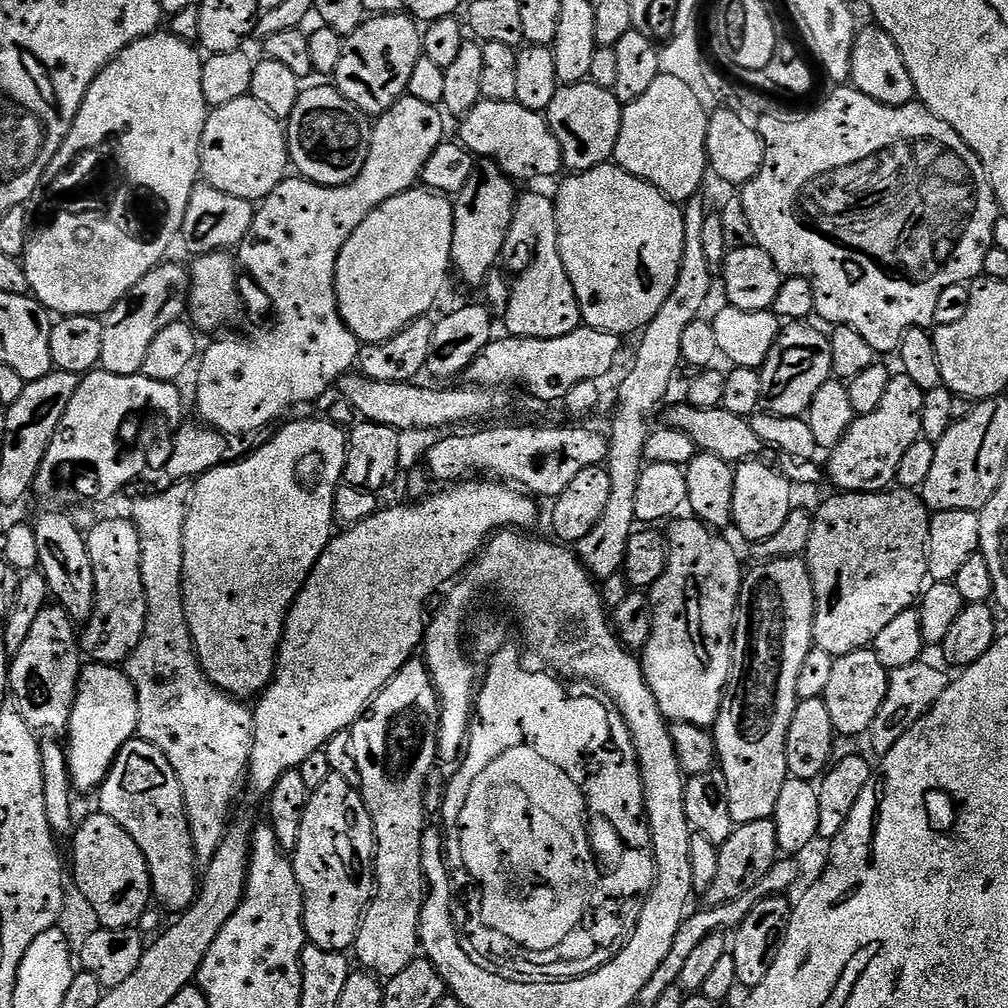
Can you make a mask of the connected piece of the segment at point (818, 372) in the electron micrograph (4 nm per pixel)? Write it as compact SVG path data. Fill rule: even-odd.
M808 322L789 323L781 331L780 337L776 339L764 367L759 369L762 378L763 411L772 412L775 416L804 416L810 402L814 402L814 394L818 394L818 390L822 390L826 381L833 379L828 336L820 333L816 328L811 328L810 325L811 323Z

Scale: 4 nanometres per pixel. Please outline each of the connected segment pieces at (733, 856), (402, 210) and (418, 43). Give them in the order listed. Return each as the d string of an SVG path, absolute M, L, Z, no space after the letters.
M769 818L741 824L733 830L725 844L719 845L718 875L706 894L709 905L729 904L738 898L755 893L776 865L780 847L775 819Z
M425 186L407 188L394 198L386 198L350 234L336 267L336 297L344 325L356 336L361 345L384 344L404 328L429 315L436 299L448 284L448 272L453 271L452 239L454 238L453 201L447 195Z
M404 12L372 14L365 19L354 34L346 37L342 50L342 62L338 62L334 73L334 86L358 110L362 110L369 118L379 118L383 112L390 110L394 102L405 95L410 82L410 74L414 66L418 66L422 55L422 28L411 15Z

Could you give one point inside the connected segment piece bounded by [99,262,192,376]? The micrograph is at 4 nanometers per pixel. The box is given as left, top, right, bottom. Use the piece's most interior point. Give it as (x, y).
(162, 297)

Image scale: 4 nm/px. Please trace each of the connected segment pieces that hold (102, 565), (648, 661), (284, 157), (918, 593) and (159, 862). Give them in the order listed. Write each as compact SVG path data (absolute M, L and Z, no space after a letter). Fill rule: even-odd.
M101 519L92 533L86 536L88 549L90 550L90 562L94 566L94 582L96 583L96 608L92 612L92 618L83 629L79 637L83 655L89 661L98 664L123 665L132 656L132 651L142 642L142 634L146 630L146 590L142 586L142 542L140 530L132 523L131 519L106 520Z
M676 518L667 525L666 539L668 541L668 565L662 574L662 578L658 578L658 582L654 582L650 589L650 599L652 601L652 633L650 634L650 642L646 642L646 646L642 650L642 663L644 666L644 677L650 686L650 690L654 690L654 698L658 698L658 706L662 710L662 714L672 724L689 724L690 726L698 726L699 728L711 729L715 725L720 707L726 699L726 689L729 687L732 679L732 654L736 643L736 613L740 607L740 586L742 583L742 571L740 572L740 560L736 557L736 552L723 540L723 535L717 534L707 524L695 518L687 518L688 520L680 520Z
M249 94L209 111L200 143L200 175L214 190L259 202L265 200L289 172L285 125L275 120L262 102Z
M897 487L895 490L885 490L883 492L840 492L839 494L832 494L828 501L821 506L820 509L815 509L812 518L812 529L810 530L810 542L808 543L808 550L806 553L806 563L808 569L810 570L810 578L812 579L812 585L814 586L814 598L816 599L816 613L814 614L814 622L812 623L812 639L814 641L815 647L821 648L822 650L828 651L831 656L845 656L850 654L854 650L859 648L866 648L873 644L878 638L878 634L882 634L883 628L893 620L893 618L898 618L898 614L902 614L902 610L913 607L921 599L922 593L926 588L926 581L929 579L928 574L928 521L930 519L930 510L924 504L923 499L915 491Z
M128 740L100 785L98 795L99 811L114 818L138 842L138 850L142 850L150 870L153 897L161 900L173 914L190 907L198 895L198 861L184 812L182 786L166 754L145 740Z

